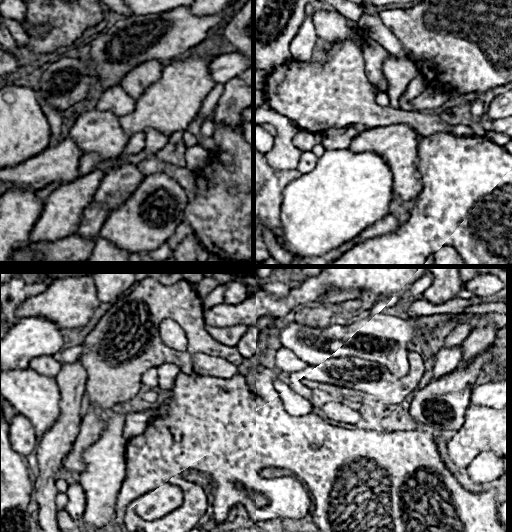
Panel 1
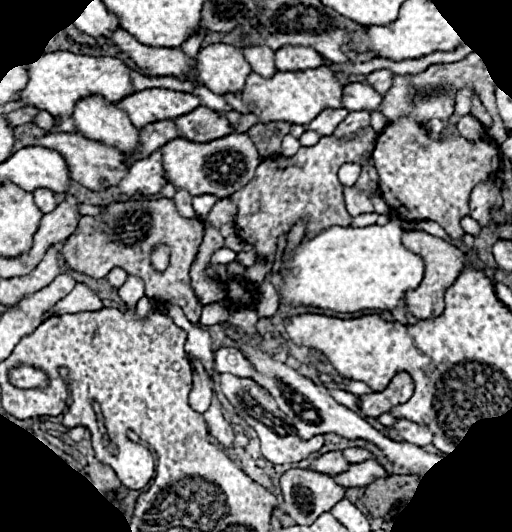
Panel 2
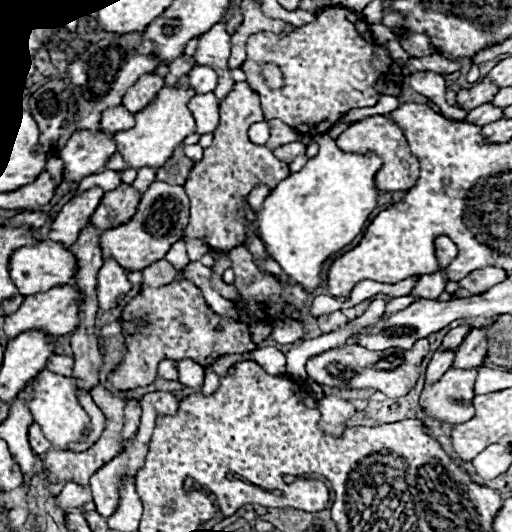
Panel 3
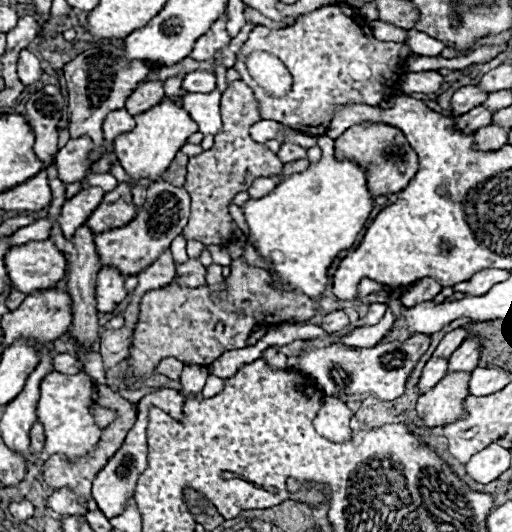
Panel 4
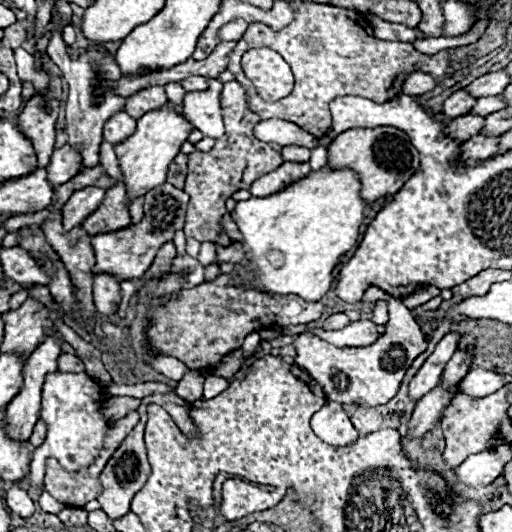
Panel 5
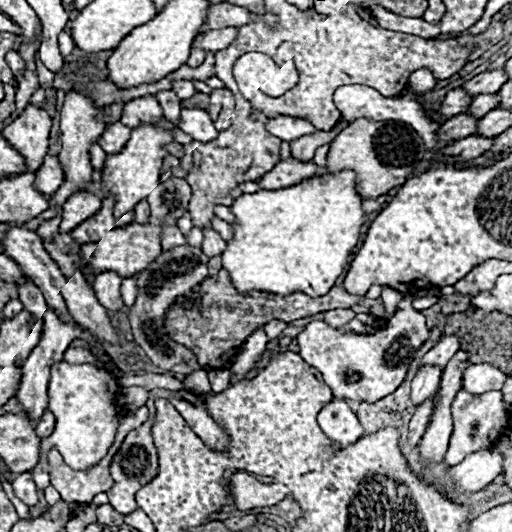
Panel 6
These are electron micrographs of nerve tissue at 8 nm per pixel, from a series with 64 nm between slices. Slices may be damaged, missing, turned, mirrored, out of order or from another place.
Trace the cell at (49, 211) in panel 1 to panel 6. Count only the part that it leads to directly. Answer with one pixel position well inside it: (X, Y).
(82, 207)

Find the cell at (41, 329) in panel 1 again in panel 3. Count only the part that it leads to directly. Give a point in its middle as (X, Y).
(26, 355)

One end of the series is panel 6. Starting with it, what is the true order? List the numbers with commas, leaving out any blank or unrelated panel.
6, 5, 4, 3, 2, 1

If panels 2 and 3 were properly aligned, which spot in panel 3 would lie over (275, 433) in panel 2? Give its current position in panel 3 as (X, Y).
(387, 372)

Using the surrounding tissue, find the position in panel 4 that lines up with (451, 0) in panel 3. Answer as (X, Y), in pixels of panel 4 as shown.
(451, 0)

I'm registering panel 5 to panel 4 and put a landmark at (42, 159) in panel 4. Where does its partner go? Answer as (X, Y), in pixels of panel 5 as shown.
(42, 159)

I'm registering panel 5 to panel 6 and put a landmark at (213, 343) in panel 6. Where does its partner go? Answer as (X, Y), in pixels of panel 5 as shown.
(207, 350)

